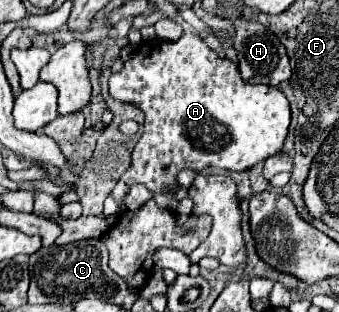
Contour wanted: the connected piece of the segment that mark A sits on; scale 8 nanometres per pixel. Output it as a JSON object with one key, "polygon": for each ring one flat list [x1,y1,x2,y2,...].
{"polygon":[[184,32,182,38,176,42,164,42,160,38,142,42,136,48,134,58,128,60,120,72,112,74,108,84,110,84,110,94,116,100,140,106,146,116,144,134,132,150,132,162,126,174,122,174,122,178,112,190,112,198,118,204,118,214,128,210,124,200,134,184,144,184,152,192,154,202,162,206,162,210,176,212,178,208,176,190,162,190,162,188,166,186,176,188,180,170,184,168,202,170,214,166,232,172,242,172,278,154,288,136,290,104,284,92,280,88,266,84,246,84,240,78,238,66,230,58,220,58,212,48,208,48,208,44,198,34,192,32]]}

